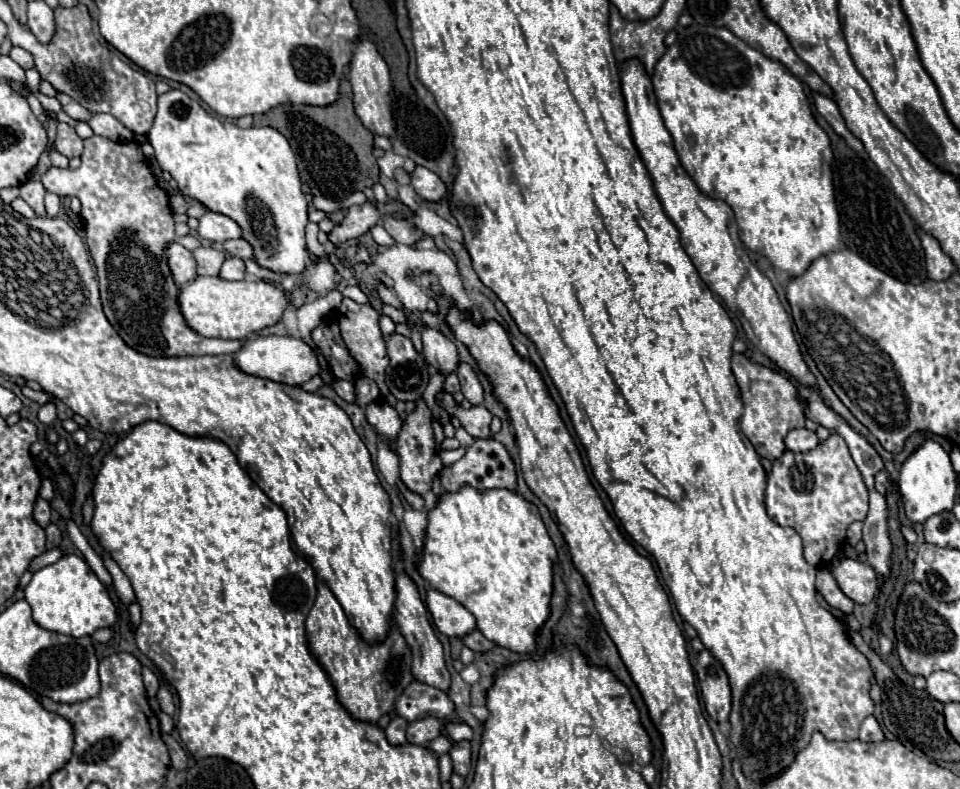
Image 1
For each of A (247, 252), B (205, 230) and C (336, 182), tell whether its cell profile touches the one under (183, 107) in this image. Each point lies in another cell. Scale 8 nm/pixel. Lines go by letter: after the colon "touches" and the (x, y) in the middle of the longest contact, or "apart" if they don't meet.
A: touches (250, 244)
B: touches (229, 218)
C: touches (290, 147)

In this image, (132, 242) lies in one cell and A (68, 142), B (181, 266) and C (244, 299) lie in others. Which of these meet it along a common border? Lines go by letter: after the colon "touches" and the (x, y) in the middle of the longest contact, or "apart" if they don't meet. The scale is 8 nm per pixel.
A: touches (83, 147)
B: touches (168, 263)
C: touches (193, 328)

